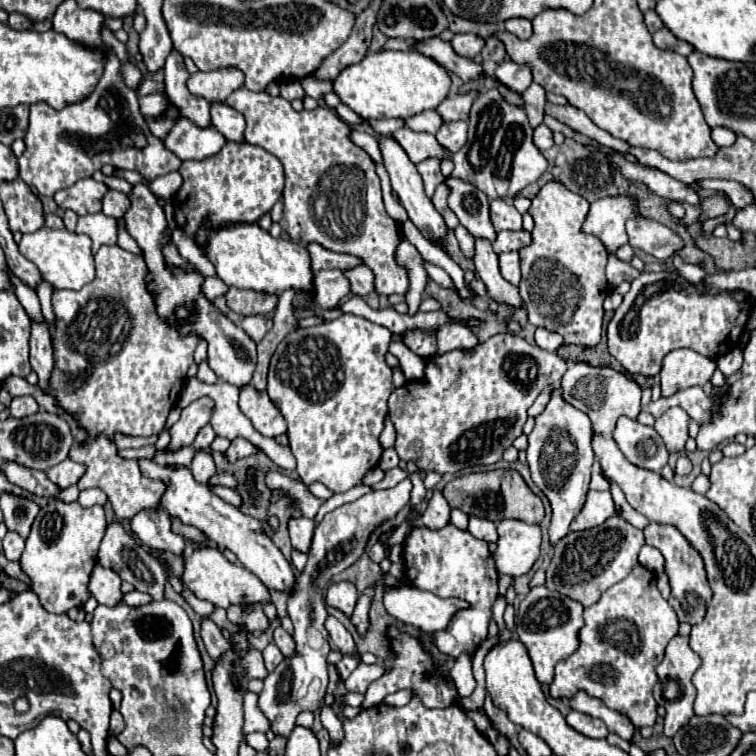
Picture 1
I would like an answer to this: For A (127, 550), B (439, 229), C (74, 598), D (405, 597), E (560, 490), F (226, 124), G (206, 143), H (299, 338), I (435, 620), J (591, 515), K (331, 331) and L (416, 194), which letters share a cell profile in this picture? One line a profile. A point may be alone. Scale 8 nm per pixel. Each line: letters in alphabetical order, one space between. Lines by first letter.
A
B L
C
D I
E
F
G
H K
J

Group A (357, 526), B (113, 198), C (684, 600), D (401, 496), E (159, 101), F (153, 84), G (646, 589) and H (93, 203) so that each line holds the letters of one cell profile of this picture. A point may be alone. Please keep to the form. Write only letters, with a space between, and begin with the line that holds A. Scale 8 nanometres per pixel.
A D
B
C
E
F
G
H

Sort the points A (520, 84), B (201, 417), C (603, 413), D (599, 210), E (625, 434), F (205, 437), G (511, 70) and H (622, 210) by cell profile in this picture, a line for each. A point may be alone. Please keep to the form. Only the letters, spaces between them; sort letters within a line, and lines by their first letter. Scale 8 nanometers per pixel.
A G
B
C
D H
E
F

